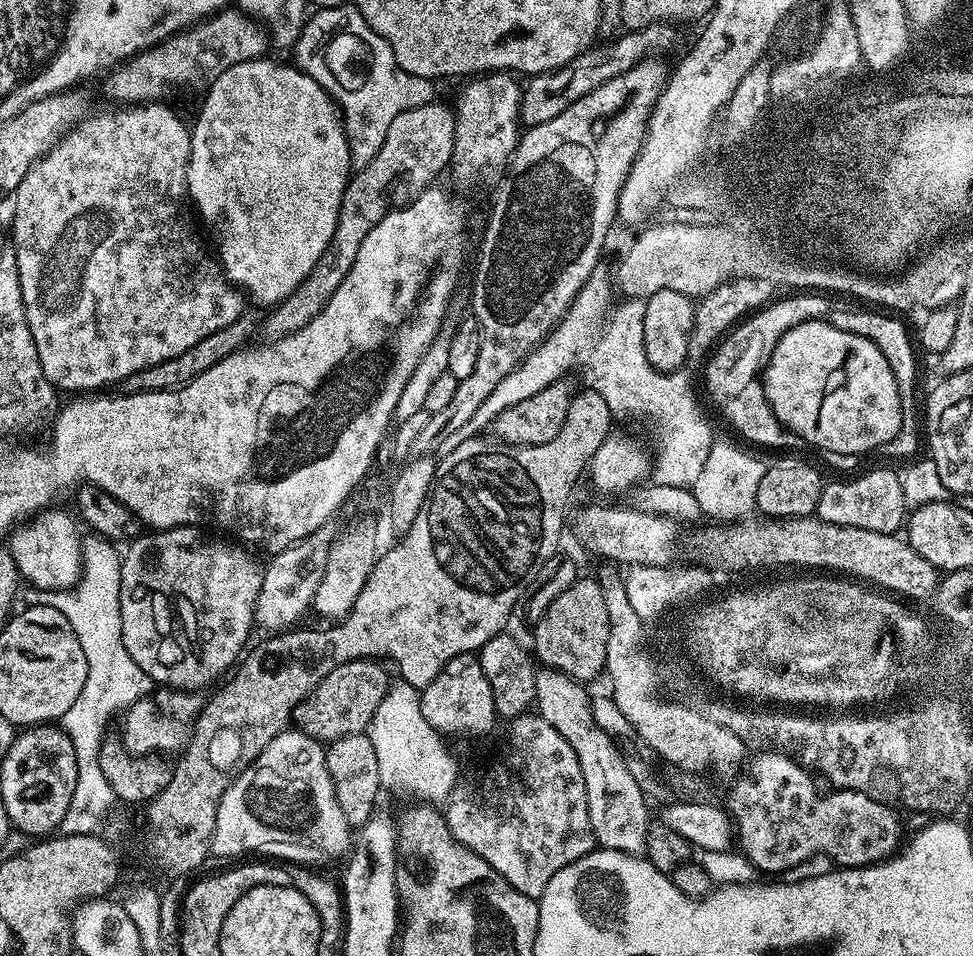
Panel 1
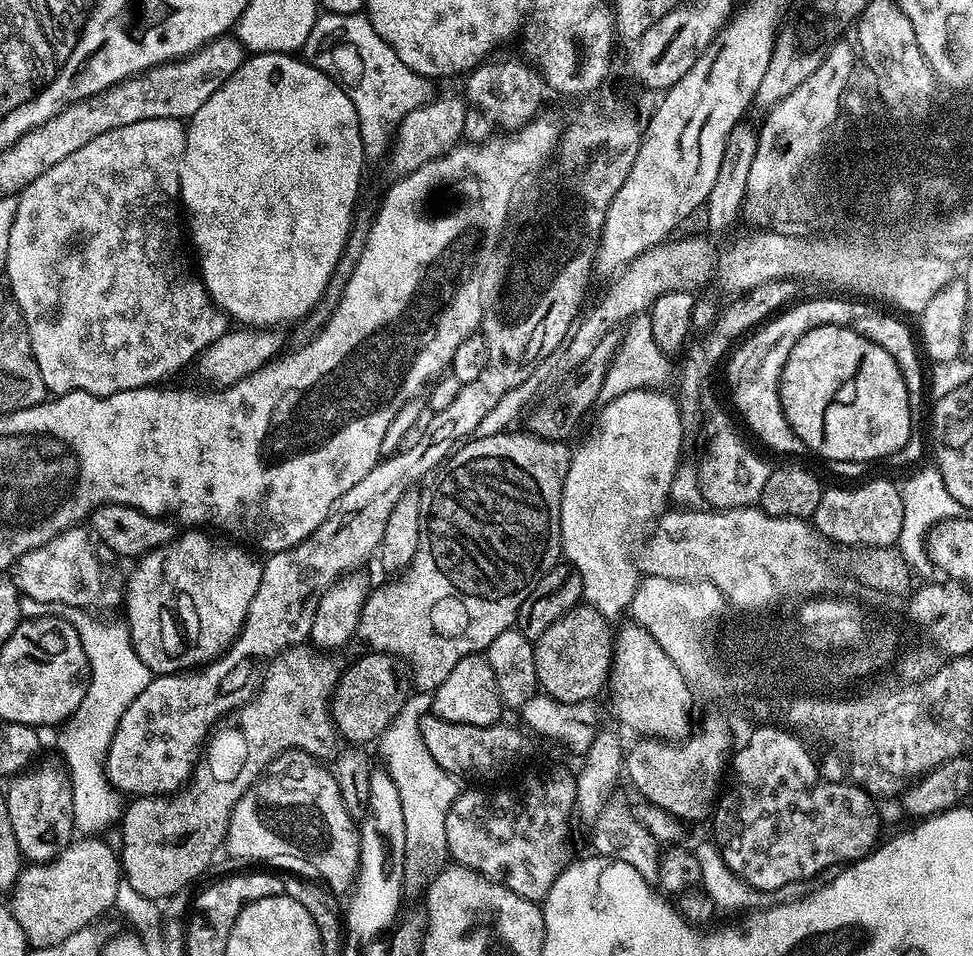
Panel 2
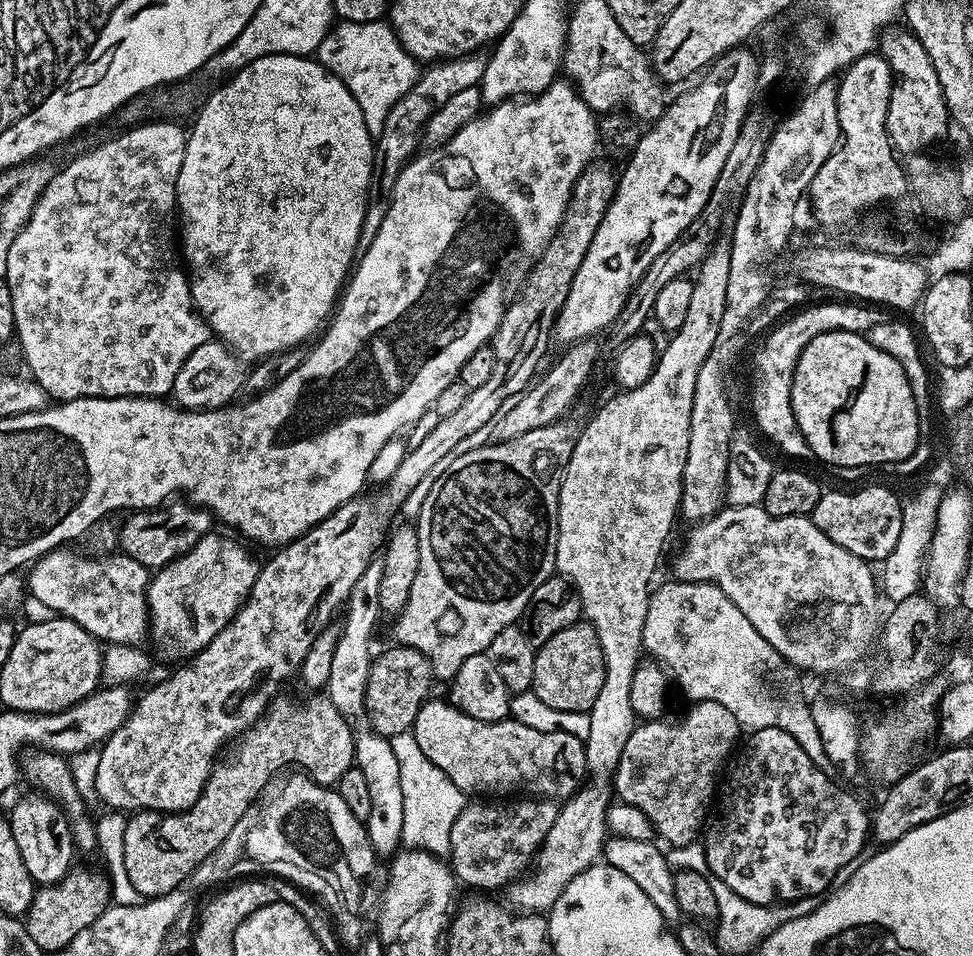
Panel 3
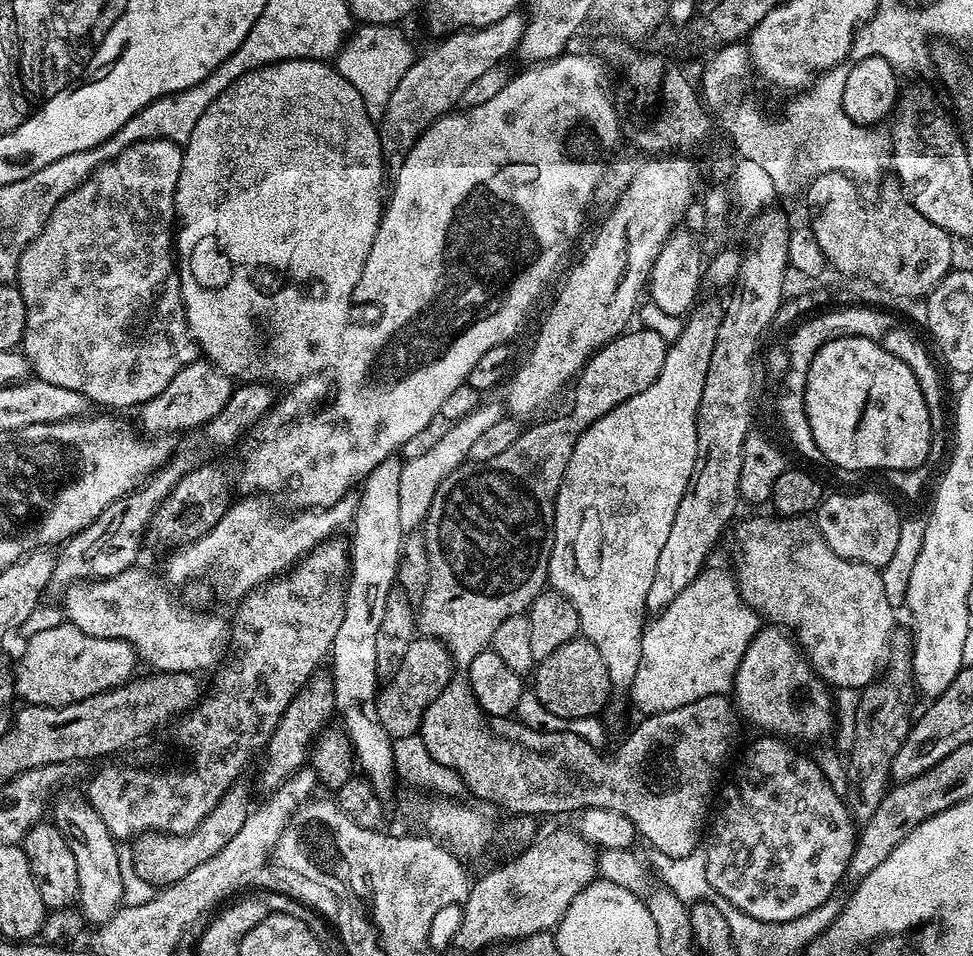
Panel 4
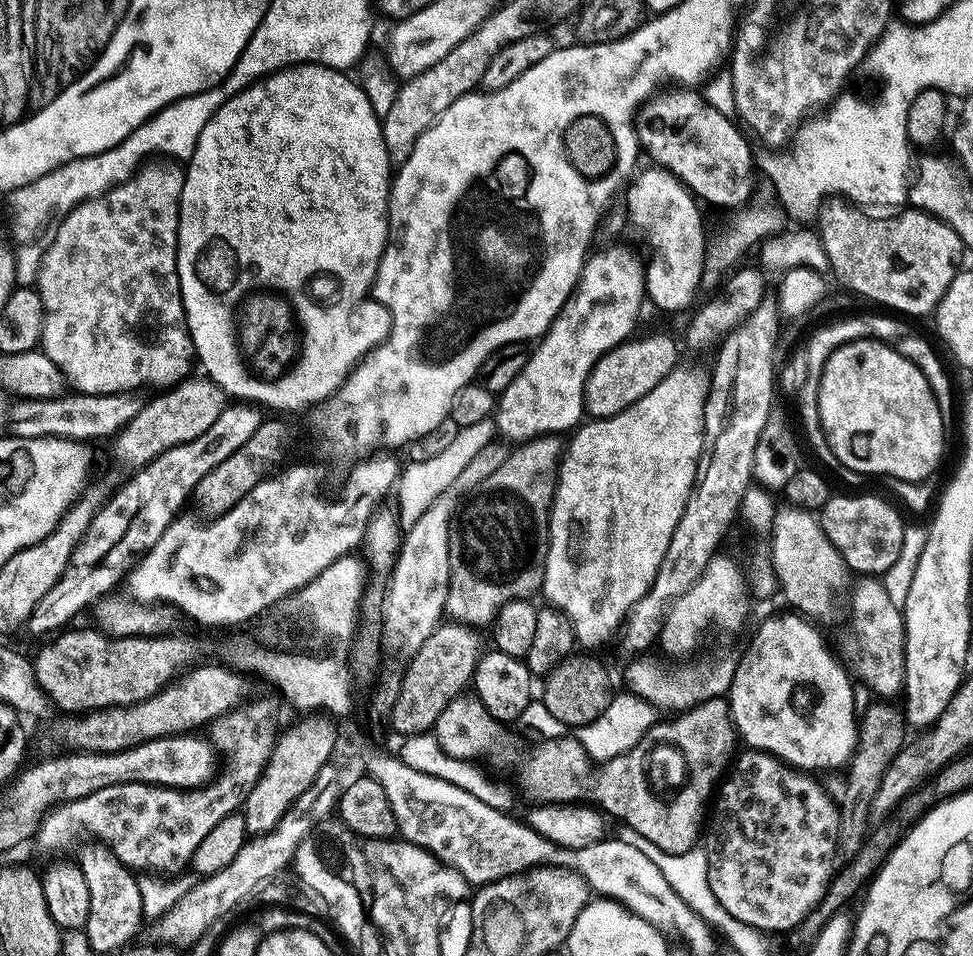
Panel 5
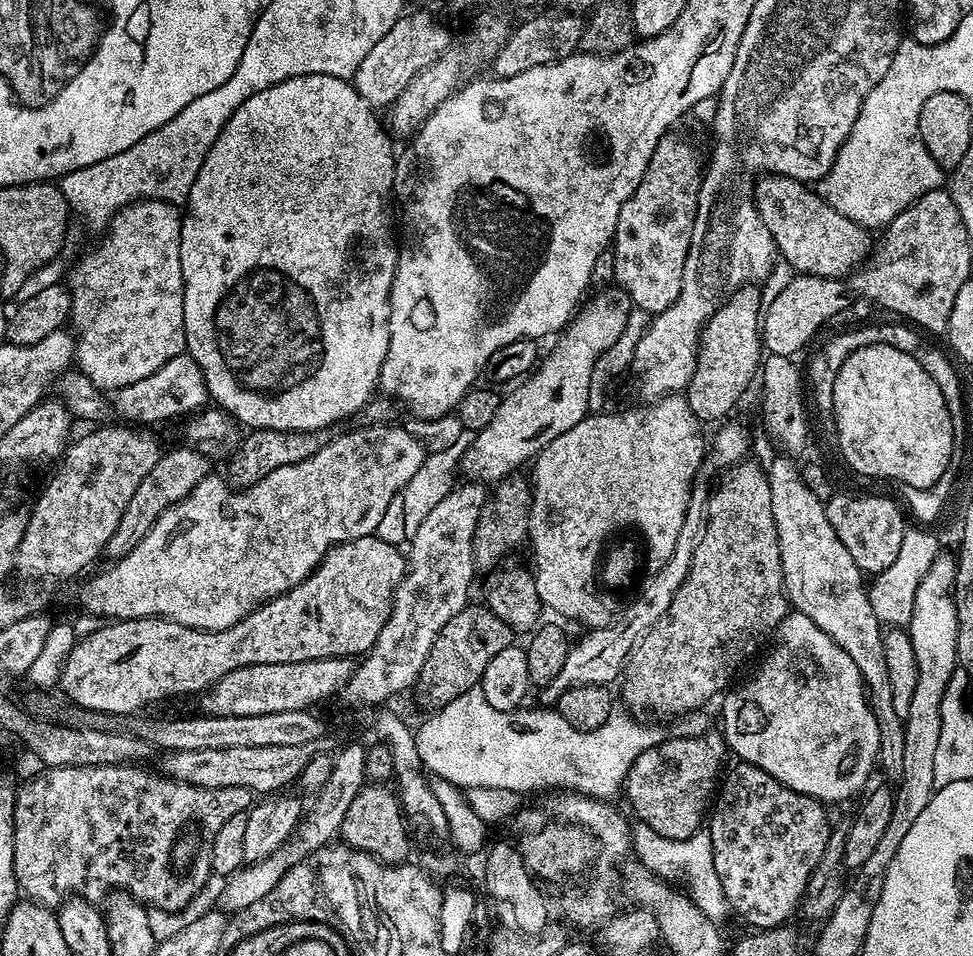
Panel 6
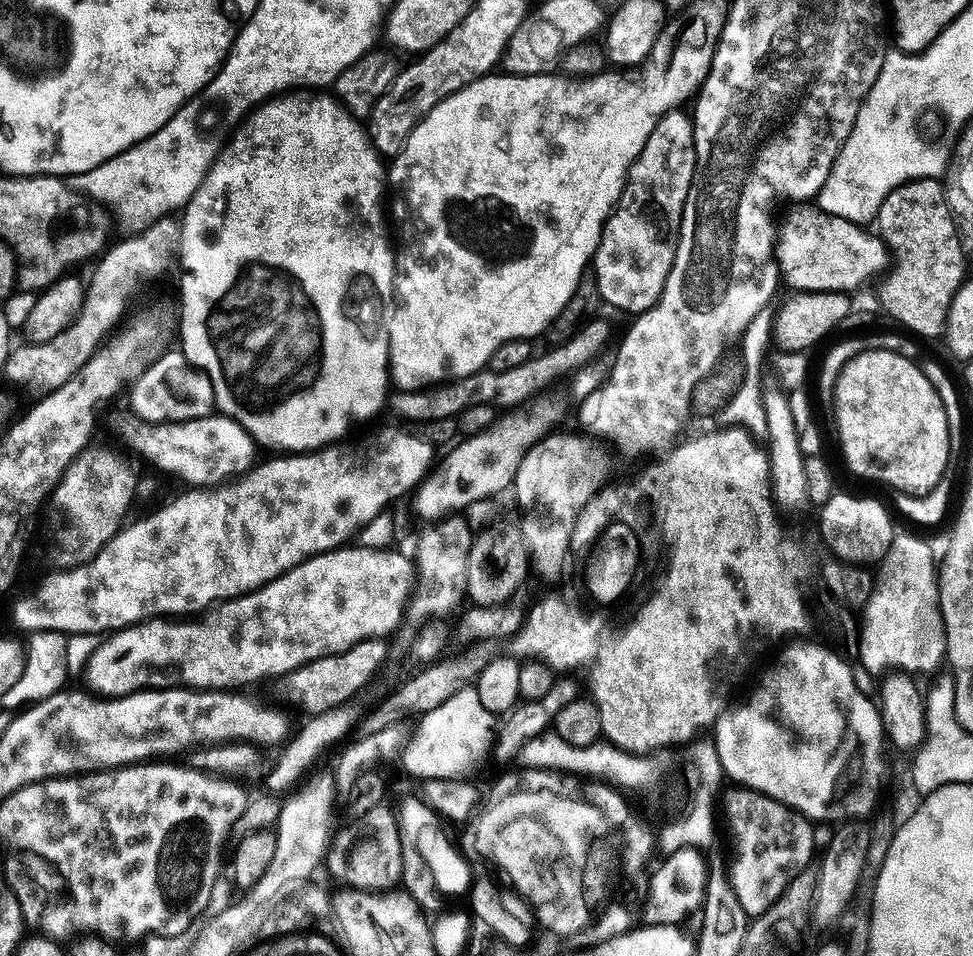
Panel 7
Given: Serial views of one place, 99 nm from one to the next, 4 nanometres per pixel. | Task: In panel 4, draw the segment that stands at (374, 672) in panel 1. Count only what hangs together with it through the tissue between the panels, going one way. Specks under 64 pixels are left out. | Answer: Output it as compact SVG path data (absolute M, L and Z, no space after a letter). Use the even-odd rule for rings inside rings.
M413 639L405 658L402 659L402 666L398 674L378 694L380 717L382 726L386 726L386 734L390 734L393 740L417 735L428 707L446 690L448 683L453 678L452 655L449 654L441 640Z

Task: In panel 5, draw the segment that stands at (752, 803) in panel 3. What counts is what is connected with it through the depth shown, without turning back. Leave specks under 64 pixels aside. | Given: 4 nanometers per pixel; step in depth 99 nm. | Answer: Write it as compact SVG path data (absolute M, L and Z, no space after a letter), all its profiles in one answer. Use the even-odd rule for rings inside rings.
M745 749L741 751L732 762L727 774L721 779L718 791L710 804L710 815L706 820L706 835L702 840L702 847L708 859L708 881L710 888L714 890L714 896L734 918L740 922L746 922L750 926L759 928L761 932L776 934L776 931L788 932L799 924L815 907L818 907L820 900L826 894L828 884L834 875L835 867L835 842L838 837L839 810L835 799L828 797L824 793L824 788L816 780L811 780L809 773L793 768L785 764L768 752L756 749Z

